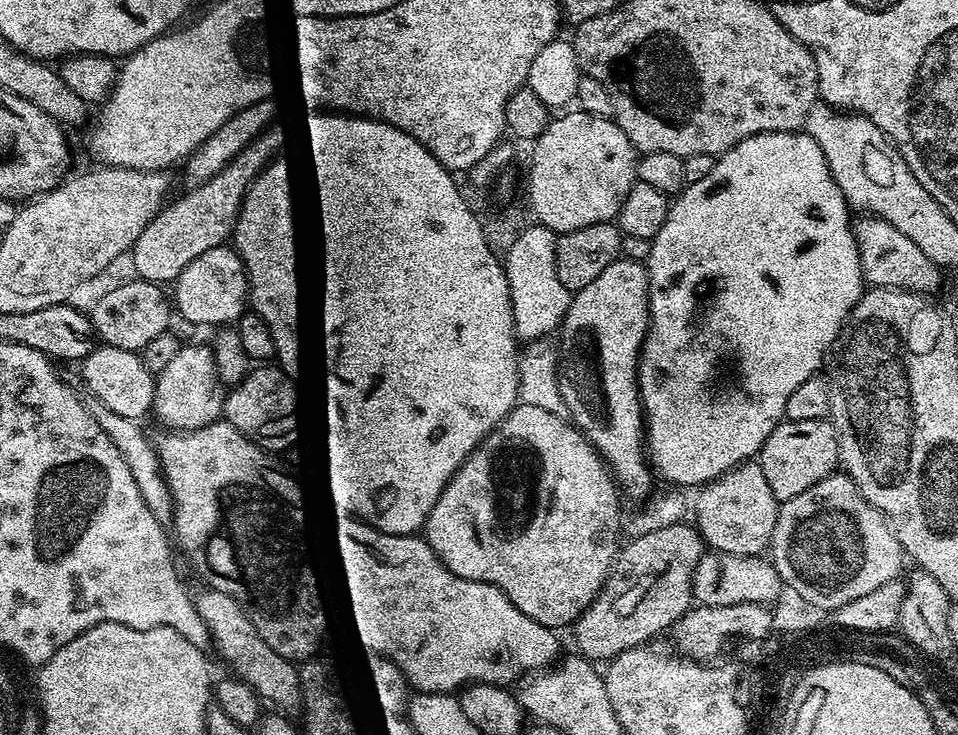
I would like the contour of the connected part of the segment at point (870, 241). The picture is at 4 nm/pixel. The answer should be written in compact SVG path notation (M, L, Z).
M875 214L865 215L865 220L855 225L856 241L860 246L860 264L864 267L864 276L867 283L873 288L902 288L906 292L919 292L921 294L936 294L940 288L941 265L935 264L922 252L922 246L910 242L902 230L894 230L890 222Z

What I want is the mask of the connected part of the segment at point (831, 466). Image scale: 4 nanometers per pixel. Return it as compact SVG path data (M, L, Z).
M793 420L781 423L766 445L766 456L772 459L770 476L781 493L795 494L822 482L837 471L840 440L832 420Z

